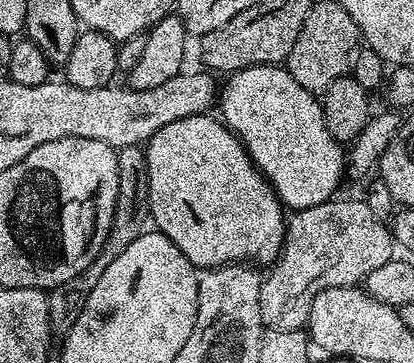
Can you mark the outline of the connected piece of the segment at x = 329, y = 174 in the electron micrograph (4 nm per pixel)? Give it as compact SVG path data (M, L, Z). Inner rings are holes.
M256 65L248 69L240 69L239 71L233 72L227 79L230 80L227 81L226 88L223 91L221 88L220 91L220 107L222 103L220 118L226 124L229 131L238 136L238 140L246 146L246 151L250 155L250 159L258 166L264 178L274 186L274 191L278 194L278 198L281 199L283 208L289 209L291 212L303 211L312 205L320 205L321 203L328 202L329 199L335 198L339 194L338 186L342 183L342 175L344 179L344 172L348 167L348 159L344 154L343 144L334 140L332 133L328 133L328 125L324 121L322 105L316 98L315 92L304 89L304 85L300 85L300 81L296 81L296 77L292 77L290 72L282 65Z

